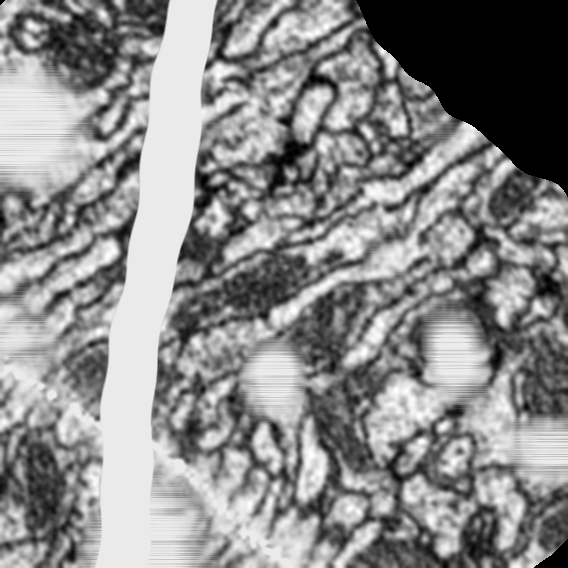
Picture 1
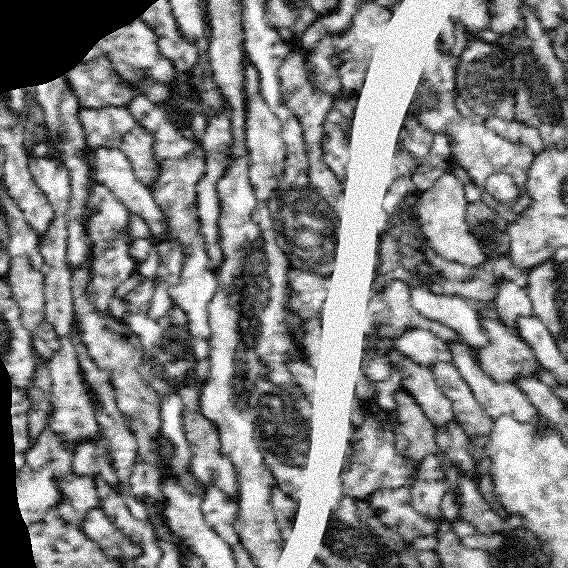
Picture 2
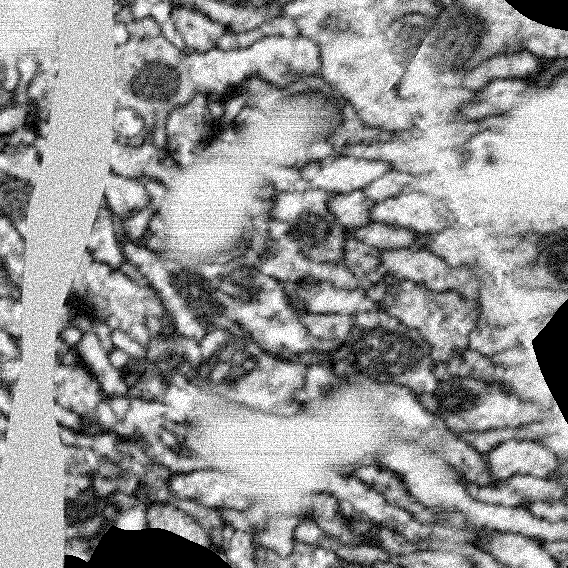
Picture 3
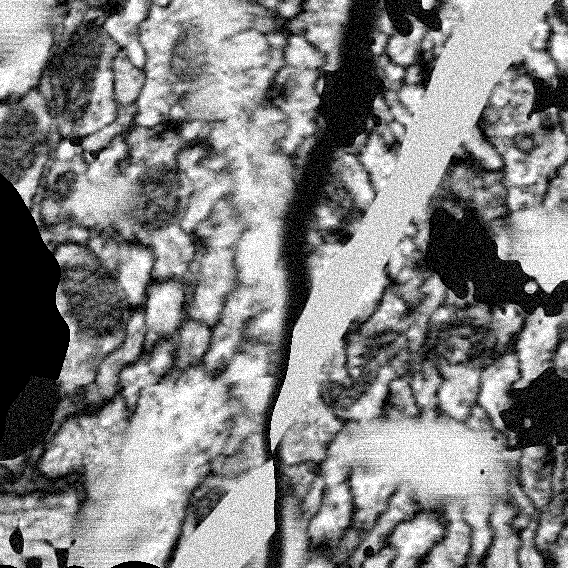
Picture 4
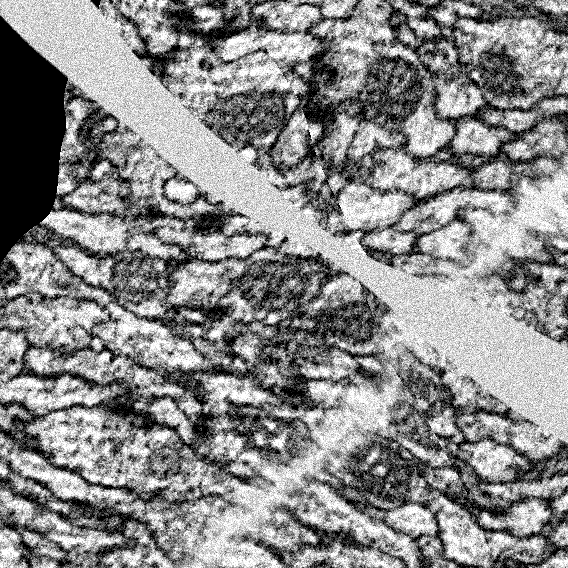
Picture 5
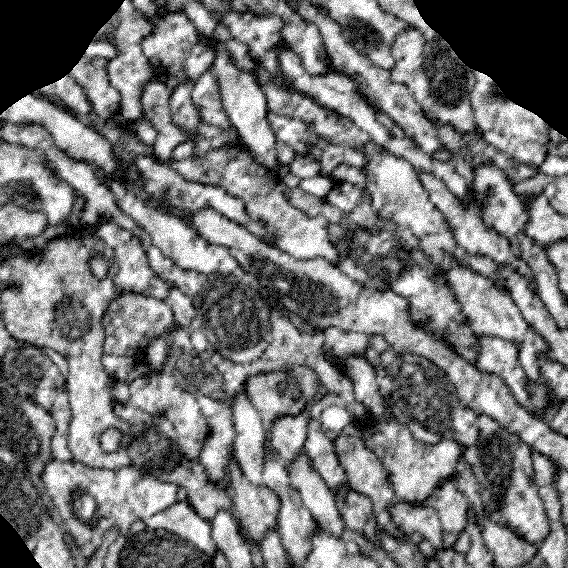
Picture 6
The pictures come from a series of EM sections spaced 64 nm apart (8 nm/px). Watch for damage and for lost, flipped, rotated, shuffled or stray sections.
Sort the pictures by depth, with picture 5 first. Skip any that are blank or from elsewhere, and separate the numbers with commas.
5, 4, 3, 6, 2, 1

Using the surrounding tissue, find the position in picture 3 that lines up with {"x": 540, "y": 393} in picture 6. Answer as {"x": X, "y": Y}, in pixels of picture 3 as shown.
{"x": 405, "y": 463}

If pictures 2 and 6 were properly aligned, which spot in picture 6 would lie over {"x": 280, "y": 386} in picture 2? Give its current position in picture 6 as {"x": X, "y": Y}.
{"x": 388, "y": 376}

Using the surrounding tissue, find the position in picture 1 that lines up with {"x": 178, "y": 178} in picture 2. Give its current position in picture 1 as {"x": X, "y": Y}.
{"x": 344, "y": 148}

